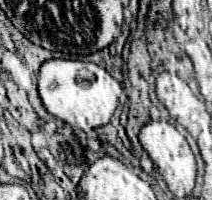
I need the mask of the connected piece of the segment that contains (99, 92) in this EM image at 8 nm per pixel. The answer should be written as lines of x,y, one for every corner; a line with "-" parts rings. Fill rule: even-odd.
49,59
41,65
39,71
39,97
45,109
57,119
69,125
77,125
83,131
91,131
95,127
107,125
119,105
121,93
123,93
121,83
115,81
103,67
95,63

